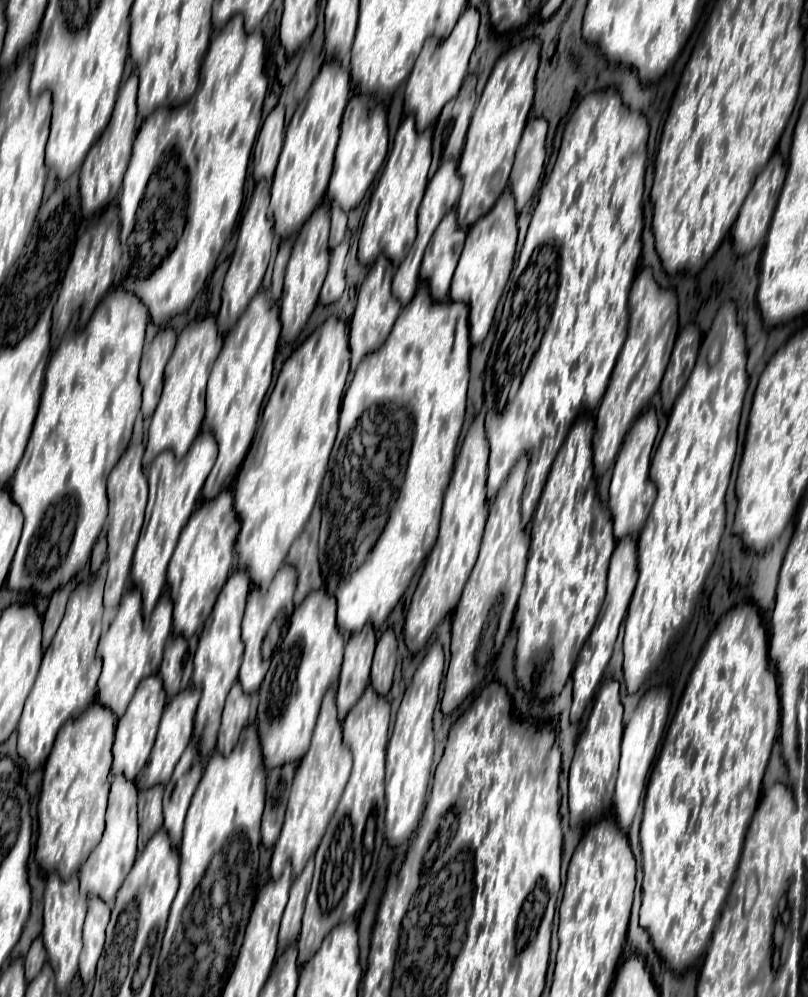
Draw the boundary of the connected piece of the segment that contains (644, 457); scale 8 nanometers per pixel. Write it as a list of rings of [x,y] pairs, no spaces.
[[[647,410],[643,412],[643,416],[639,416],[639,420],[635,420],[635,428],[627,432],[627,440],[623,440],[623,448],[619,448],[619,456],[615,458],[615,468],[609,486],[609,510],[613,518],[615,538],[633,536],[637,540],[649,516],[651,504],[655,500],[655,484],[649,478],[651,450],[653,450],[655,436],[657,436],[657,418],[653,410]]]

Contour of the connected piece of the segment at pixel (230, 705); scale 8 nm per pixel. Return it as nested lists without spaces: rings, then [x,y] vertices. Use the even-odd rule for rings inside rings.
[[[235,682],[231,686],[231,692],[227,694],[223,716],[221,716],[221,726],[219,726],[219,736],[217,736],[219,754],[231,752],[241,730],[247,726],[247,722],[249,722],[249,696],[243,694],[241,686]]]

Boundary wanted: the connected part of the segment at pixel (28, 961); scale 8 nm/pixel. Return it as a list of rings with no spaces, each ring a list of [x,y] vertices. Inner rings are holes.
[[[37,936],[33,940],[27,956],[25,956],[25,976],[27,976],[27,980],[33,980],[39,974],[43,962],[45,962],[45,948],[43,948],[43,942],[41,942],[41,936]]]

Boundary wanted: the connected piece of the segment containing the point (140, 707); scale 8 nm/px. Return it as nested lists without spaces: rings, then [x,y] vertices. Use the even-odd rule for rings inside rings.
[[[157,674],[147,676],[147,680],[143,680],[143,684],[139,684],[135,696],[131,698],[131,704],[127,706],[127,712],[117,722],[115,744],[113,744],[113,768],[111,768],[113,774],[125,774],[127,780],[133,780],[137,776],[137,772],[143,770],[143,766],[149,758],[149,752],[153,748],[153,742],[155,742],[165,698],[167,696],[163,690],[163,682]]]

